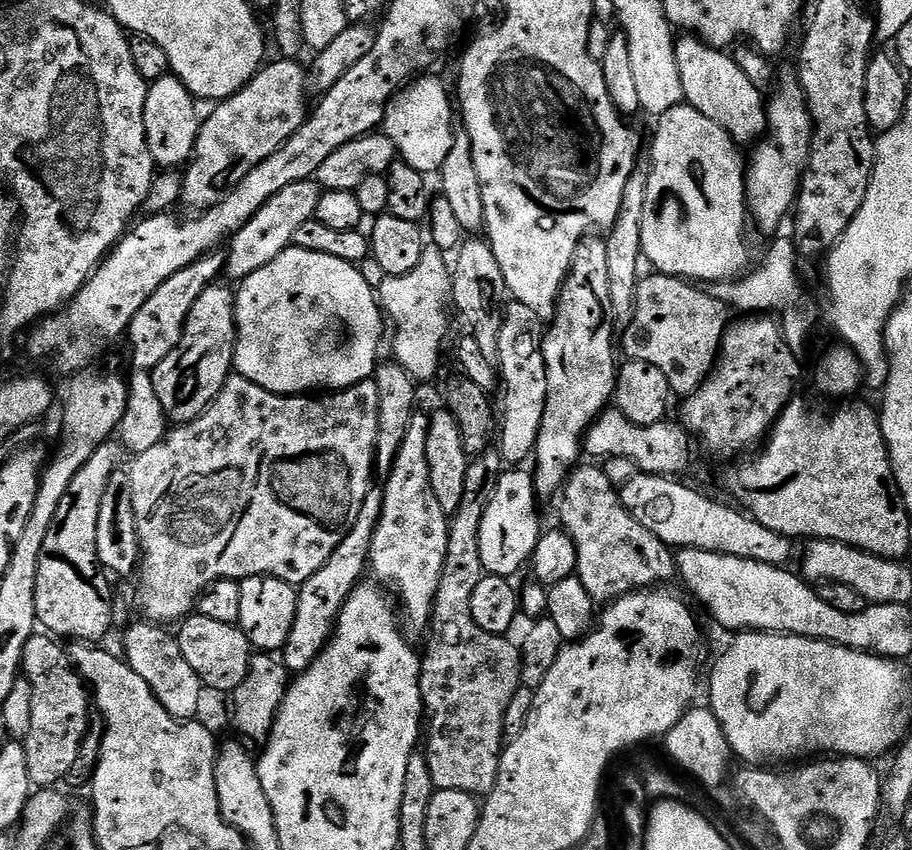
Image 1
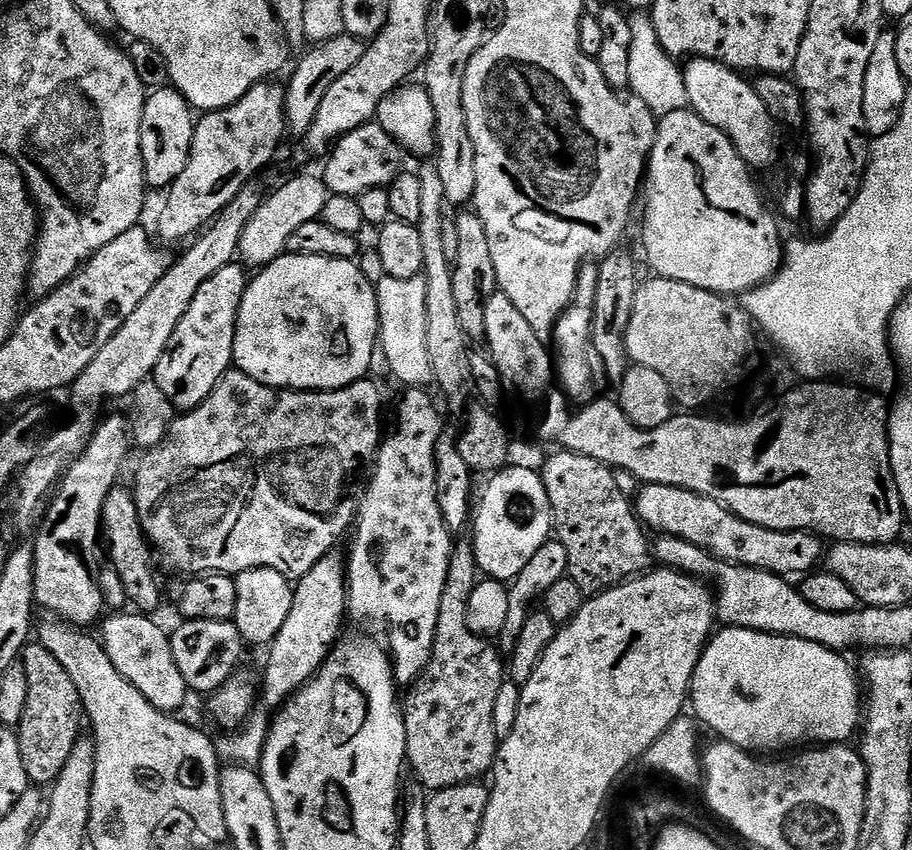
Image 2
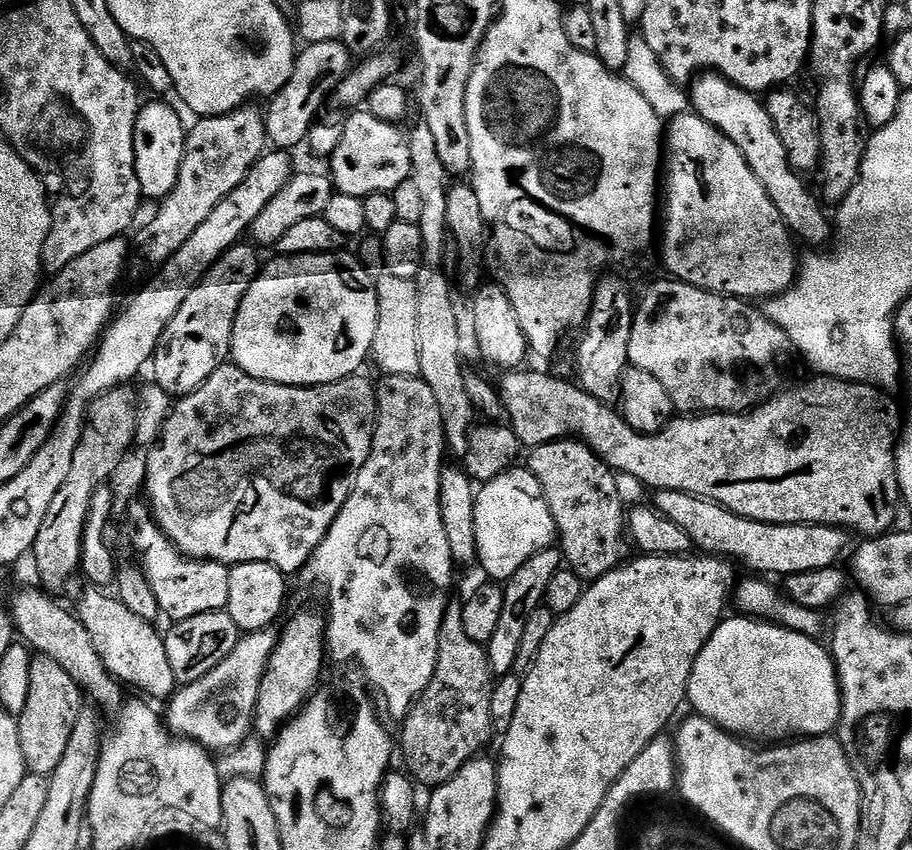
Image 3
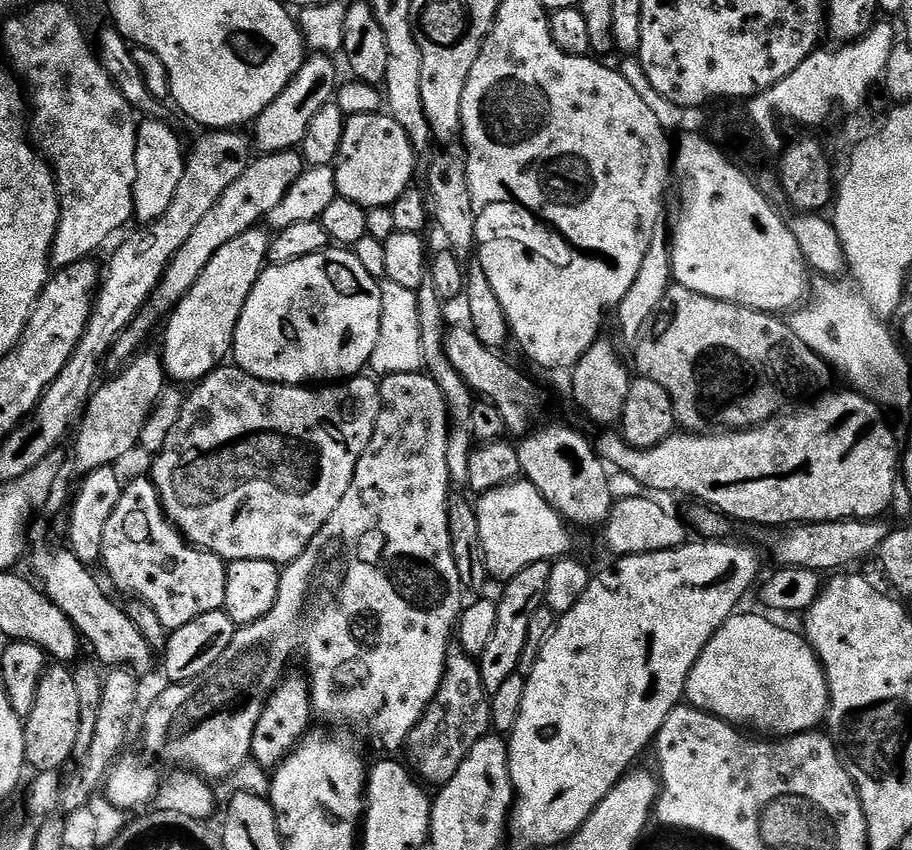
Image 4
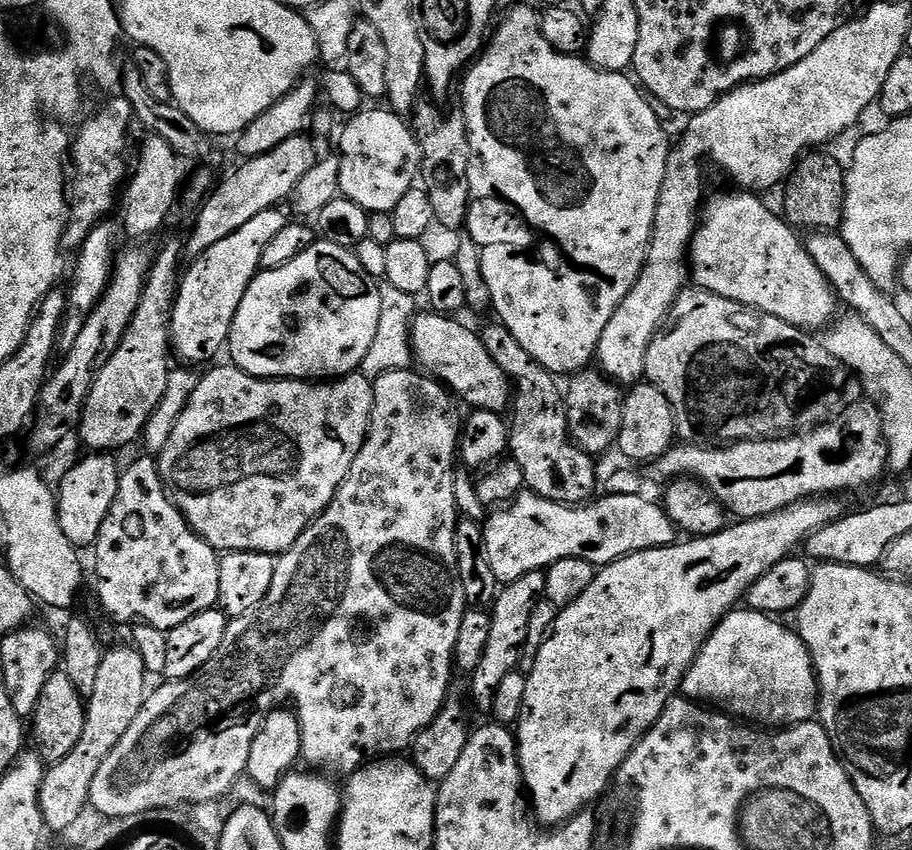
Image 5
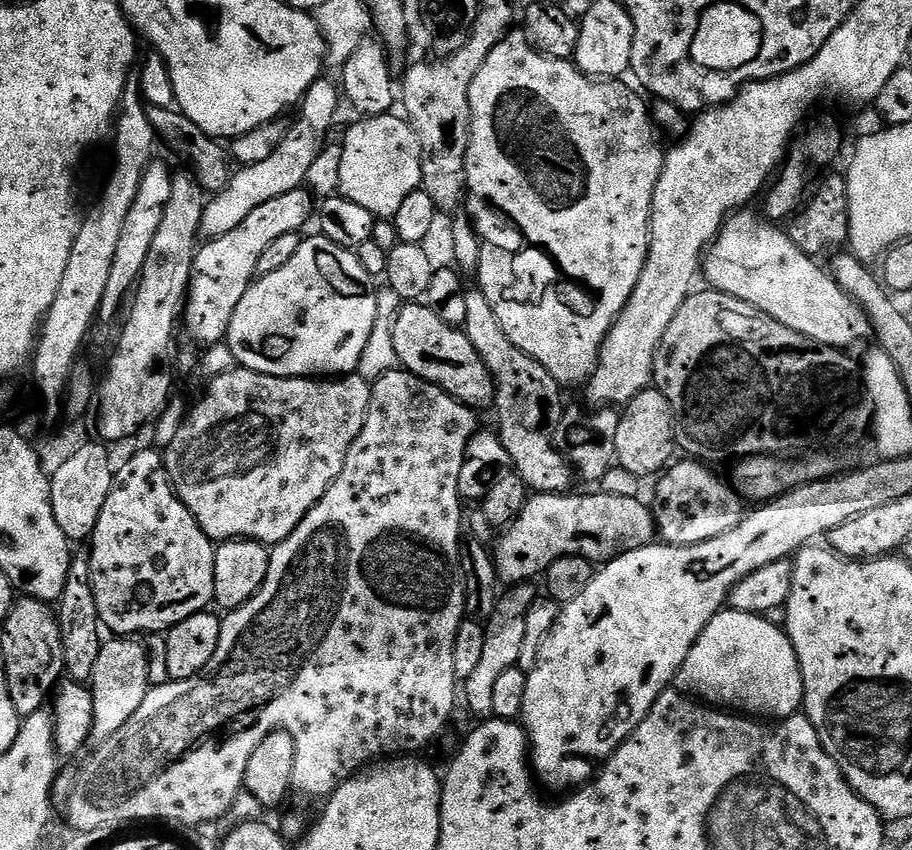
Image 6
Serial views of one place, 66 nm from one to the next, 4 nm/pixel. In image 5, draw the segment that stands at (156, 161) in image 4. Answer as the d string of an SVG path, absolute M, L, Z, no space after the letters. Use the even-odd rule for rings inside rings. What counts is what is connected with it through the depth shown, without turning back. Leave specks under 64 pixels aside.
M149 135L147 139L148 141L140 148L140 161L136 164L136 173L133 176L131 173L130 179L127 181L126 187L122 192L122 208L124 204L124 228L122 224L122 232L123 235L125 232L132 239L129 241L132 242L140 242L143 241L140 240L143 236L154 235L167 222L168 215L171 214L172 207L176 204L176 196L178 200L178 193L185 183L184 168L186 168L186 162L176 155L175 150L170 147L168 141L154 135Z

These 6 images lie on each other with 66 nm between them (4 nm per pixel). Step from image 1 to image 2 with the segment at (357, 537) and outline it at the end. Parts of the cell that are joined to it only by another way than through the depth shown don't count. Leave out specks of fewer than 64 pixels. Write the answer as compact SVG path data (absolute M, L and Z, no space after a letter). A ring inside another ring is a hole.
M332 549L328 552L327 556L320 560L316 566L307 573L307 575L301 577L295 590L293 591L293 607L290 610L289 618L286 618L285 625L282 626L281 630L279 630L278 634L272 640L269 645L268 651L268 660L266 662L266 666L264 668L264 704L268 708L272 708L271 710L279 709L281 706L288 703L289 700L292 699L293 696L296 695L297 692L300 691L301 688L304 687L305 684L308 683L309 680L312 679L313 676L316 675L318 669L320 669L321 665L324 664L325 658L329 655L332 649L335 647L337 640L339 639L339 634L342 628L342 620L346 618L346 609L347 609L347 565L345 555L339 549Z

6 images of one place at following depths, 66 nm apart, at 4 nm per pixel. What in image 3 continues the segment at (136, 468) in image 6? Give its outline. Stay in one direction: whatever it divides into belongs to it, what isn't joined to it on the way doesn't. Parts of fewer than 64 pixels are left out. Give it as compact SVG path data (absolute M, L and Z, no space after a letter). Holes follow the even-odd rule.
M133 502L127 505L128 513L124 516L124 536L132 543L132 548L136 551L138 567L141 572L147 575L150 582L150 590L154 590L154 598L158 598L158 606L165 617L169 616L169 621L185 620L194 618L194 614L210 614L211 612L223 612L227 609L230 598L230 574L229 565L219 564L217 560L191 560L189 556L183 554L171 544L166 538L166 534L156 525L156 518L152 514L152 509L144 502Z

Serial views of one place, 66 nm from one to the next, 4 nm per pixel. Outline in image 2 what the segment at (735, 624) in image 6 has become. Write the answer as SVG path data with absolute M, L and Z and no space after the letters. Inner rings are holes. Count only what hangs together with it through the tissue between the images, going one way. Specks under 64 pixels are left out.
M724 626L700 655L692 675L690 708L696 711L695 719L703 727L705 724L713 728L723 743L738 746L743 752L780 754L783 748L842 744L851 741L862 724L862 684L857 669L853 665L851 668L844 658L818 642Z

